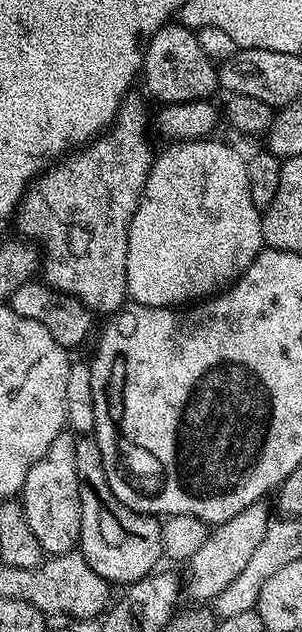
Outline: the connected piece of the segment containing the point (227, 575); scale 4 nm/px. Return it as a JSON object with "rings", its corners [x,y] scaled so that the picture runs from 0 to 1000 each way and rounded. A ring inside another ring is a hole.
{"rings":[[[864,793],[828,799],[801,805],[801,812],[762,818],[762,824],[712,829],[692,839],[689,854],[669,861],[669,869],[656,869],[656,875],[642,875],[642,881],[616,892],[619,946],[626,941],[636,948],[712,949],[715,941],[735,938],[735,932],[748,932],[748,926],[762,926],[762,919],[775,919],[775,913],[801,907],[801,900],[815,900],[841,869],[854,869],[868,850],[881,850],[881,837],[894,826],[881,797],[884,794]]]}

